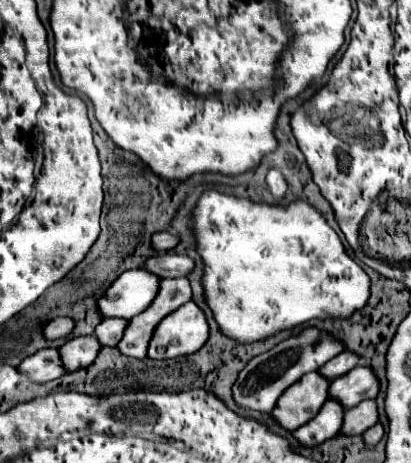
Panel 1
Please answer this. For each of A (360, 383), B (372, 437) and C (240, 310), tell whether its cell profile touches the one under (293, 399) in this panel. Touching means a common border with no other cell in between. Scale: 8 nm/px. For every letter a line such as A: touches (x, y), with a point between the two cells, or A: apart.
A: touches (328, 389)
B: apart
C: apart

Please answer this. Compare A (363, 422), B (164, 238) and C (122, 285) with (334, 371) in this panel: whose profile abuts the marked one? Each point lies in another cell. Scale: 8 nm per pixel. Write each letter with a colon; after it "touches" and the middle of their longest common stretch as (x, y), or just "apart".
A: apart
B: apart
C: apart

